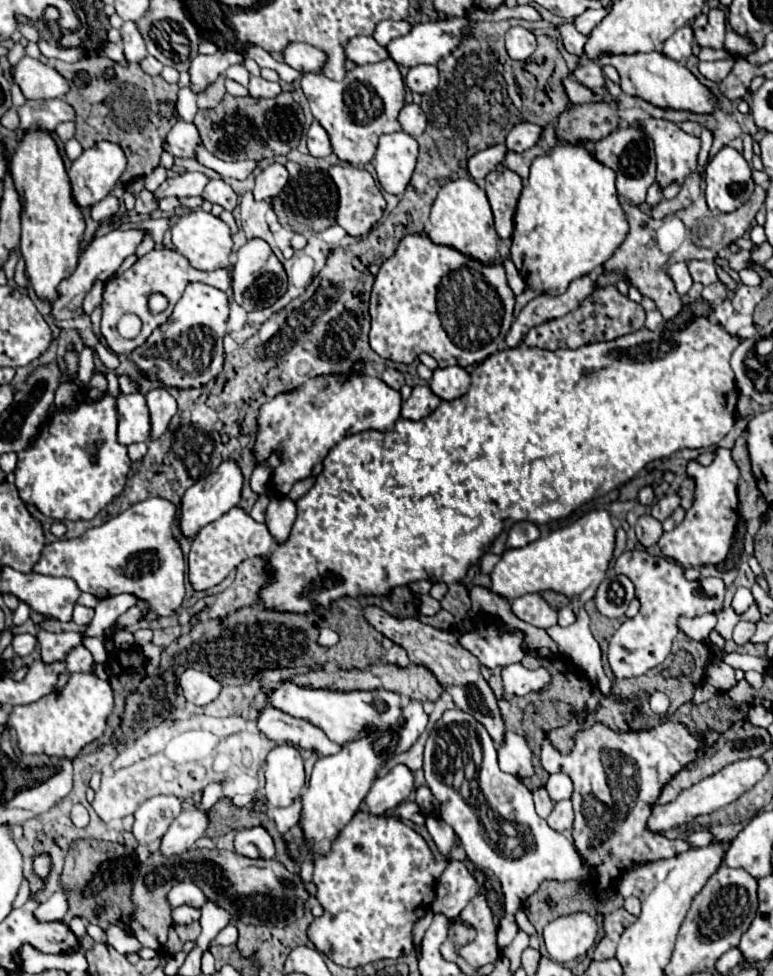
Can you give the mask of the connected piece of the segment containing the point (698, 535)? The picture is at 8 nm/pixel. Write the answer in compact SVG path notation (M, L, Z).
M716 449L716 457L710 465L700 465L698 461L688 461L688 475L696 481L696 499L694 505L688 509L684 521L668 531L662 533L658 547L662 553L682 567L700 567L700 565L716 565L726 559L732 543L732 535L738 523L738 497L736 497L736 483L740 479L740 471L732 459L730 449Z

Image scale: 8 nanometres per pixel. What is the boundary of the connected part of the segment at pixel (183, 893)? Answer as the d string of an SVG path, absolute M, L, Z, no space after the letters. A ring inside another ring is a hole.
M178 883L174 889L168 893L168 903L172 909L180 905L190 905L190 907L202 907L206 903L206 897L202 897L202 889L194 883Z

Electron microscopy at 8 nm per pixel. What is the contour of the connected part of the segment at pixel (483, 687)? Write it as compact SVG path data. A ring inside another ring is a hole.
M366 607L364 609L364 617L370 621L370 625L374 625L374 629L378 629L384 637L392 639L396 645L404 647L408 651L408 657L412 663L416 665L424 665L426 669L432 671L432 675L438 679L438 683L444 687L446 693L450 693L454 705L464 711L470 713L476 721L480 721L486 731L490 733L490 737L494 739L496 745L504 743L504 733L506 733L506 725L502 719L502 713L498 709L496 697L490 689L490 685L486 683L486 679L480 673L480 663L478 659L464 649L458 643L458 633L452 631L442 631L430 625L420 623L416 617L414 619L396 619L392 615L388 615L386 611L382 611L380 607Z

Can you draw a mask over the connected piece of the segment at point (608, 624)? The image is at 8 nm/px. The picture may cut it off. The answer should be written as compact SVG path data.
M588 601L584 605L586 613L592 615L592 631L594 631L594 639L600 643L600 647L608 647L610 643L610 637L614 635L614 631L624 623L626 617L620 617L620 619L608 619L608 617L602 617L598 613L598 609L594 609L594 601Z

